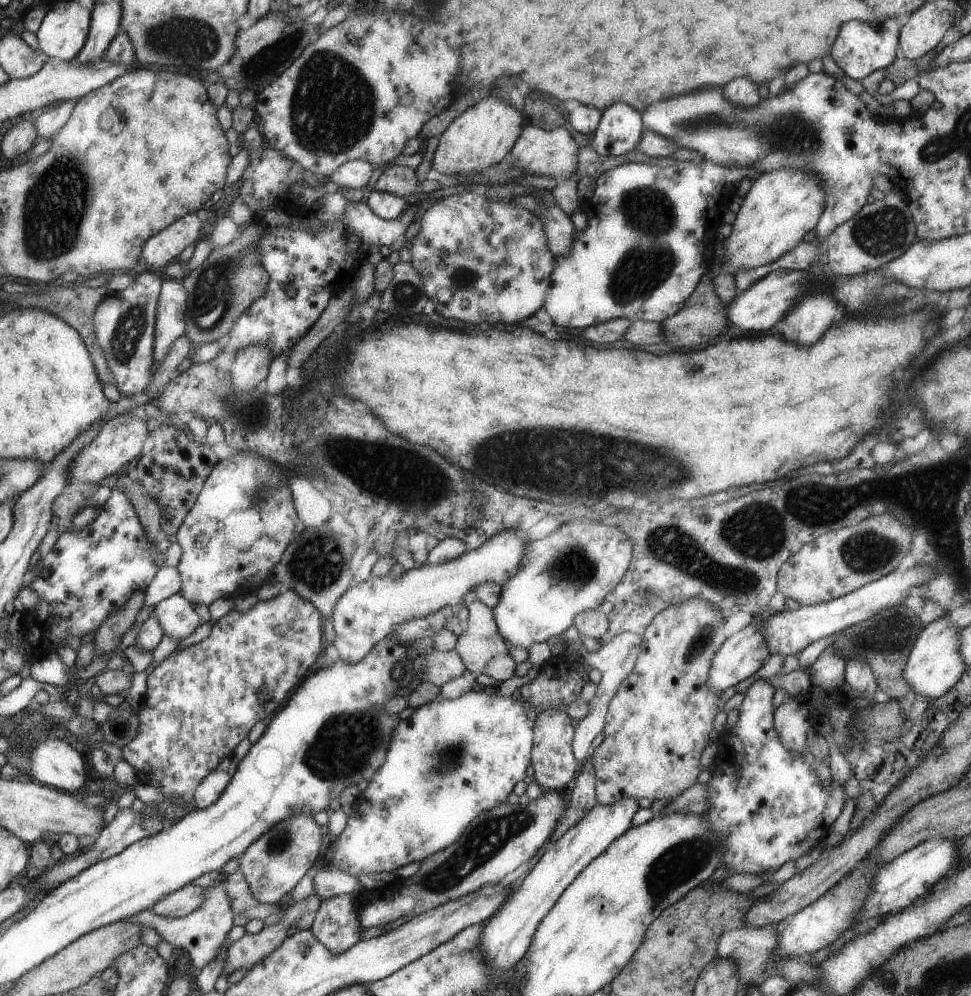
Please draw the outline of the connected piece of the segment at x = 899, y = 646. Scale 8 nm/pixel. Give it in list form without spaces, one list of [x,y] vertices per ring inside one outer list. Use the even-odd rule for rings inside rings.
[[[897,605],[885,610],[881,609],[871,618],[843,629],[843,634],[828,647],[833,647],[833,650],[842,656],[844,664],[849,659],[857,659],[869,665],[878,688],[885,692],[889,699],[893,698],[897,701],[905,697],[910,690],[910,686],[903,678],[903,672],[910,650],[925,628],[923,618],[919,618],[919,609]],[[881,630],[883,630],[883,642],[881,642]]]

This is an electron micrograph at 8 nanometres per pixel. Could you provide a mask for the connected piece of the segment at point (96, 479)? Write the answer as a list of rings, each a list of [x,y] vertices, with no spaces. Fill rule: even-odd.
[[[117,415],[109,419],[96,437],[79,453],[70,468],[70,482],[86,484],[100,483],[111,475],[123,470],[124,467],[142,454],[142,448],[150,436],[148,424],[139,418],[129,419],[127,416]]]

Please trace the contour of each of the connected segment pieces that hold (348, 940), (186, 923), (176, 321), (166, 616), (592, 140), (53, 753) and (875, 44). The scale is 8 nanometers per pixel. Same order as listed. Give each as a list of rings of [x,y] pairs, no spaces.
[[[340,894],[322,899],[316,910],[310,931],[329,952],[339,954],[359,940],[355,898]]]
[[[224,883],[206,889],[206,901],[204,904],[194,913],[186,917],[172,919],[156,915],[149,909],[129,917],[126,921],[136,922],[142,927],[155,929],[177,951],[183,951],[187,955],[190,955],[193,966],[199,970],[205,969],[213,961],[216,961],[222,953],[222,949],[226,946],[229,933],[234,929],[233,916],[236,915]]]
[[[167,280],[162,284],[158,304],[154,361],[160,365],[170,346],[186,334],[186,310],[190,294],[180,280]]]
[[[180,592],[159,602],[155,607],[155,612],[166,635],[176,639],[182,640],[191,636],[203,624],[192,602]]]
[[[617,102],[617,104],[611,104],[603,112],[598,128],[588,137],[587,145],[593,148],[599,156],[619,156],[633,150],[637,146],[644,128],[642,115],[639,111],[633,110],[627,104]]]
[[[58,734],[51,735],[32,752],[31,778],[48,787],[78,795],[77,790],[81,790],[89,780],[87,762],[83,760],[81,752],[75,746],[64,742]]]
[[[885,17],[878,25],[864,23],[857,19],[844,22],[838,30],[838,36],[834,38],[827,56],[830,56],[831,60],[841,68],[843,76],[849,76],[853,80],[863,80],[874,70],[891,64],[899,26],[901,26],[901,22],[897,22],[897,17]]]

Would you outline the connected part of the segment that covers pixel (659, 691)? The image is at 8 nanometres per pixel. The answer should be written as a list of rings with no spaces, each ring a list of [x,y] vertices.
[[[691,597],[684,601],[672,604],[666,609],[660,610],[659,613],[655,614],[650,624],[646,626],[646,629],[641,634],[640,651],[628,674],[628,677],[617,687],[613,698],[609,701],[608,709],[604,718],[603,728],[600,730],[603,734],[603,739],[599,746],[594,748],[591,754],[592,768],[594,769],[594,795],[597,803],[602,805],[610,805],[615,801],[619,801],[620,798],[650,798],[650,799],[673,799],[681,791],[689,788],[697,774],[699,774],[699,756],[701,756],[701,750],[707,742],[707,734],[711,730],[711,720],[715,718],[717,714],[717,704],[719,704],[719,692],[713,692],[707,688],[707,672],[710,672],[712,666],[712,658],[718,652],[719,648],[723,646],[726,638],[723,633],[723,622],[724,618],[722,610],[716,607],[713,603],[707,602],[705,599],[699,597]]]

